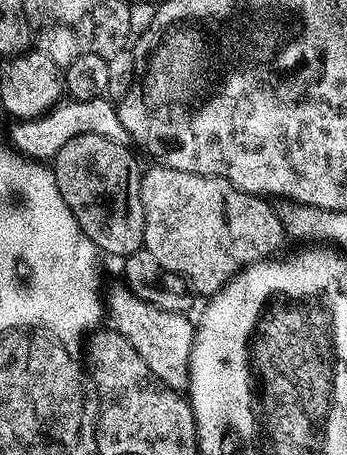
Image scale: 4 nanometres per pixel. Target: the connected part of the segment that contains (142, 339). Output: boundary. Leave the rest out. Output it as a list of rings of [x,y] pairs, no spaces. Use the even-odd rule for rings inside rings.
[[[125,286],[118,287],[112,290],[111,296],[109,292],[109,316],[115,319],[114,327],[125,338],[129,338],[129,346],[133,346],[133,350],[137,350],[137,354],[141,354],[141,362],[145,362],[145,366],[149,366],[149,370],[153,370],[155,377],[164,386],[176,390],[186,389],[191,382],[191,347],[195,341],[196,329],[193,320],[191,324],[187,314],[161,310],[157,306],[137,298]]]

